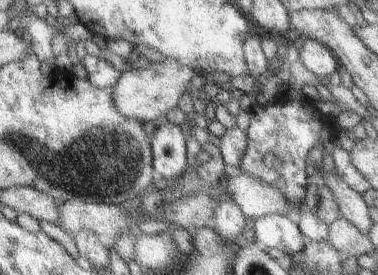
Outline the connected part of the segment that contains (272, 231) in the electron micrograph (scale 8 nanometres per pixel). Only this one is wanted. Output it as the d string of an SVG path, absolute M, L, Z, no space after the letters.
M266 214L251 221L250 239L264 246L266 250L274 248L286 255L293 255L305 245L305 239L301 236L297 225L283 214Z

